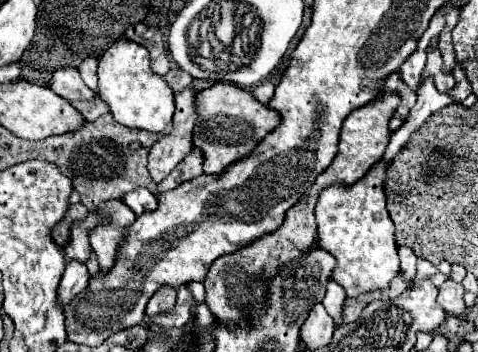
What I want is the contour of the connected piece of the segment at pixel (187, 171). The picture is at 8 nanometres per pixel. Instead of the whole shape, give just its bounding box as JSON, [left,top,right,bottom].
[157,151,203,197]

